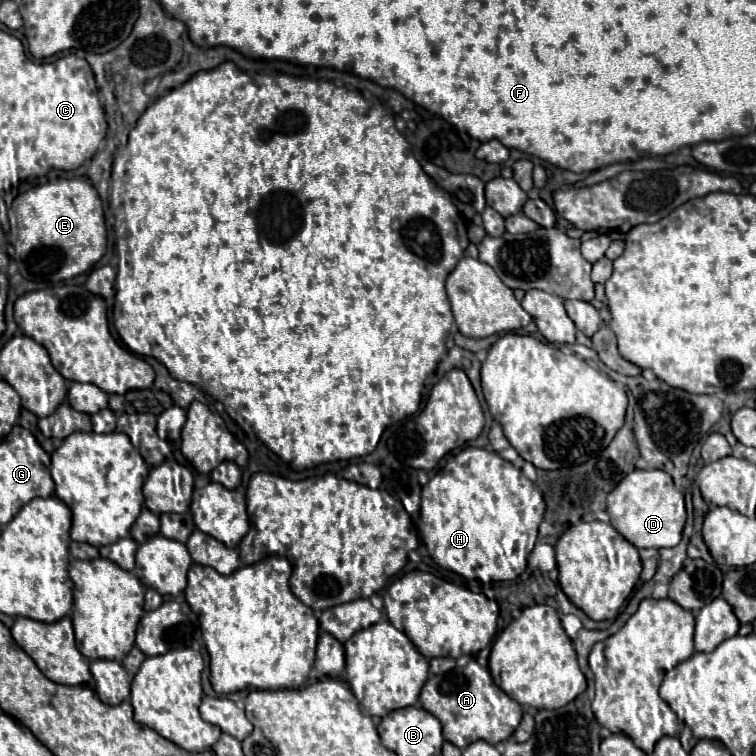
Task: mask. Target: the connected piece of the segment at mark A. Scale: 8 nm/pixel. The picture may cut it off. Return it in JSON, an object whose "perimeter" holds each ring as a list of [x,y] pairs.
{"perimeter":[[[470,661],[464,667],[456,667],[444,675],[432,675],[420,693],[420,705],[438,717],[442,723],[442,735],[446,741],[464,749],[472,741],[484,739],[492,745],[506,741],[522,719],[522,707],[508,697],[492,679],[490,671],[478,661]]]}

